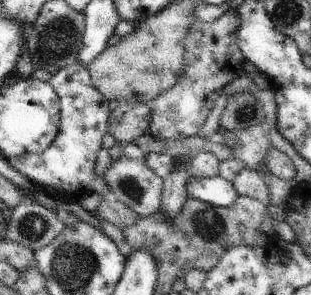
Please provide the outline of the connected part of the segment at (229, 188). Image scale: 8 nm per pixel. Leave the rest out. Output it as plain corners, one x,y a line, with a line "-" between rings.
220,174
202,179
189,176
186,191
189,197
218,207
228,207
238,197
234,184

